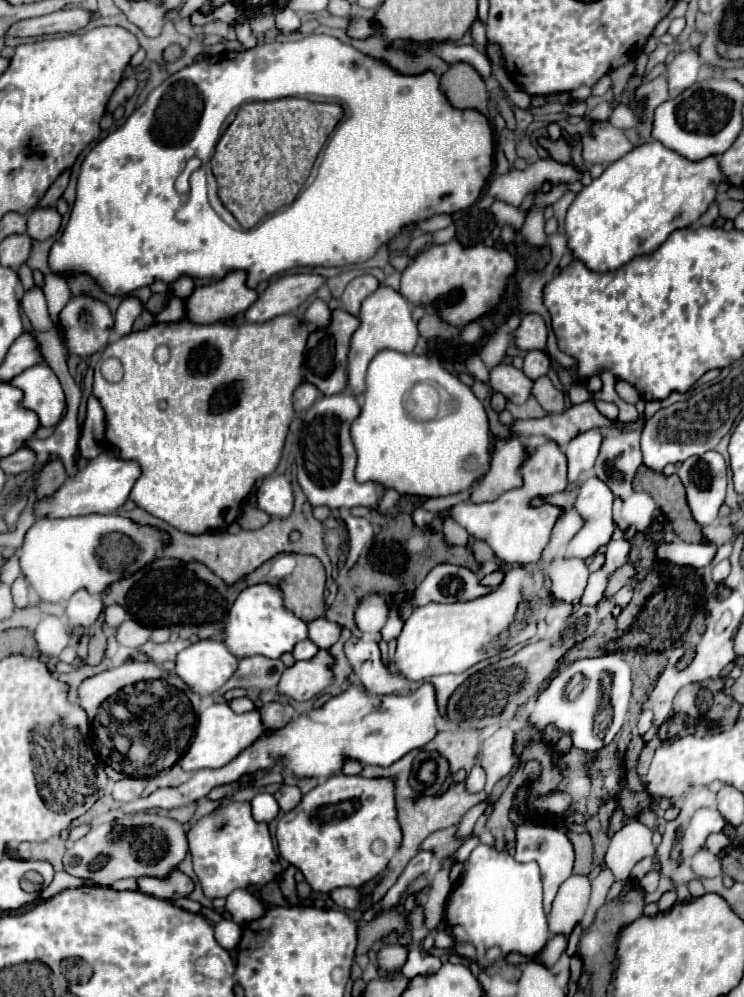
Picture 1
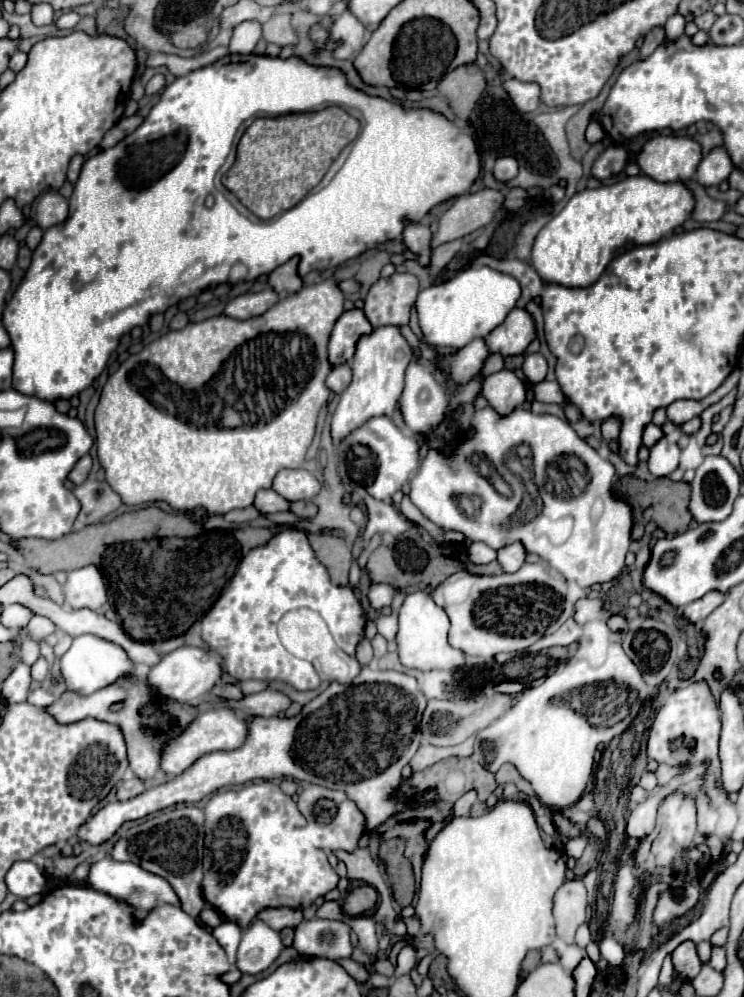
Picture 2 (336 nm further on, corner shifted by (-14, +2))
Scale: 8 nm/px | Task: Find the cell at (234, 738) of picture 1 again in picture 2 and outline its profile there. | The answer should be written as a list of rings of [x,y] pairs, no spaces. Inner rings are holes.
[[[208,709],[198,713],[198,717],[180,733],[170,735],[162,743],[162,753],[160,753],[160,769],[168,775],[180,775],[184,773],[198,757],[212,753],[212,751],[222,751],[222,749],[238,749],[242,741],[246,739],[248,727],[244,721],[240,721],[234,713],[234,709]]]

